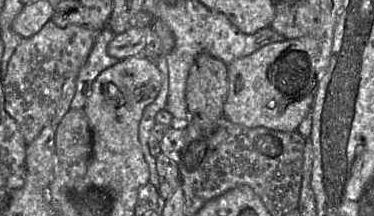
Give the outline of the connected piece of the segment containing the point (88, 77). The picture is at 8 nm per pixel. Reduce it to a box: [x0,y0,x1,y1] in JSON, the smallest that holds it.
[70,27,119,110]

